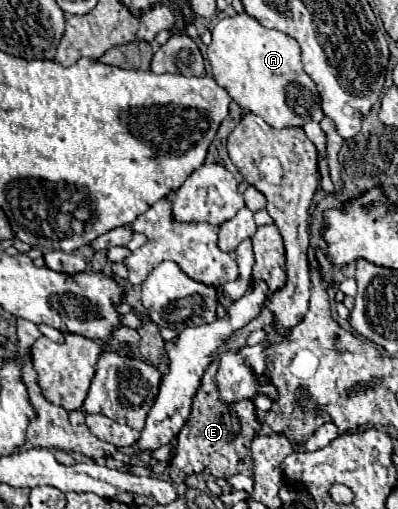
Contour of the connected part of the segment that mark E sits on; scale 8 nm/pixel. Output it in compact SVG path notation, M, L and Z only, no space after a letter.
M214 360L204 378L202 386L198 388L194 402L192 402L192 414L178 434L178 446L176 446L176 456L170 462L170 478L172 482L184 482L186 476L190 474L200 474L204 468L212 472L214 478L226 478L232 474L254 474L254 460L250 452L252 440L260 432L260 420L256 416L256 406L254 400L240 400L236 404L224 404L218 398L218 388L216 388L216 368L218 362Z

